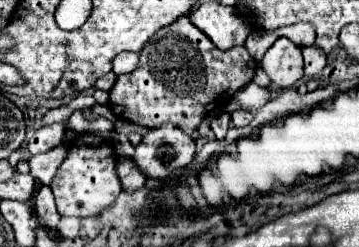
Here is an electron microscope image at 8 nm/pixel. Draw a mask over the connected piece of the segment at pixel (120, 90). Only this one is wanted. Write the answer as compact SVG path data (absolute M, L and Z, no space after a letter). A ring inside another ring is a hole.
M180 16L148 40L140 52L136 70L118 76L110 90L108 106L120 120L148 128L174 124L190 136L204 116L226 108L234 94L252 82L256 66L256 60L244 46L234 46L222 52L210 44L210 38L206 38L188 16Z

